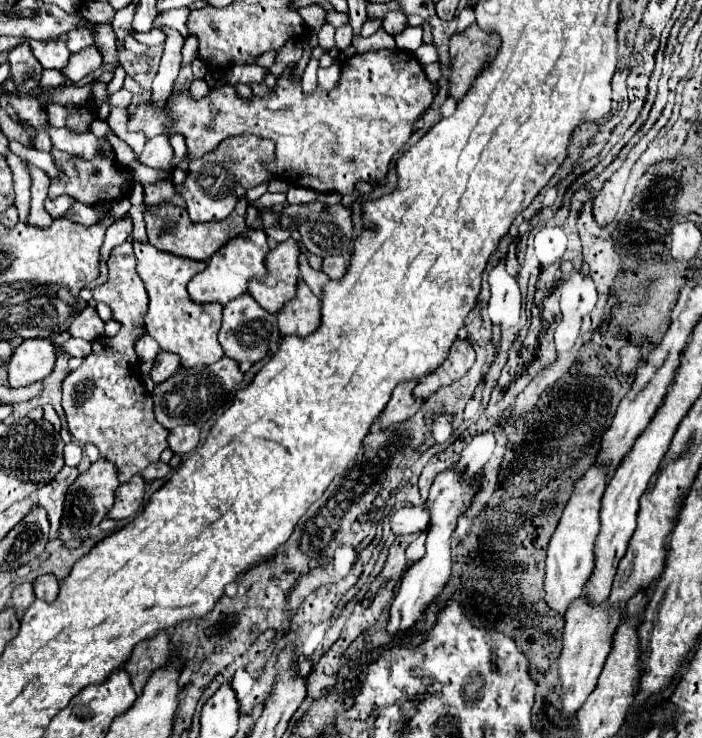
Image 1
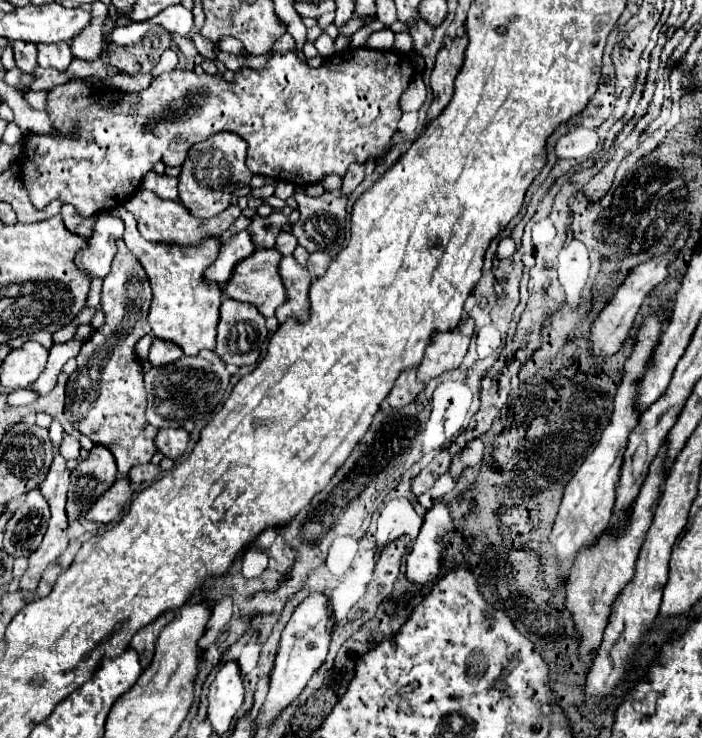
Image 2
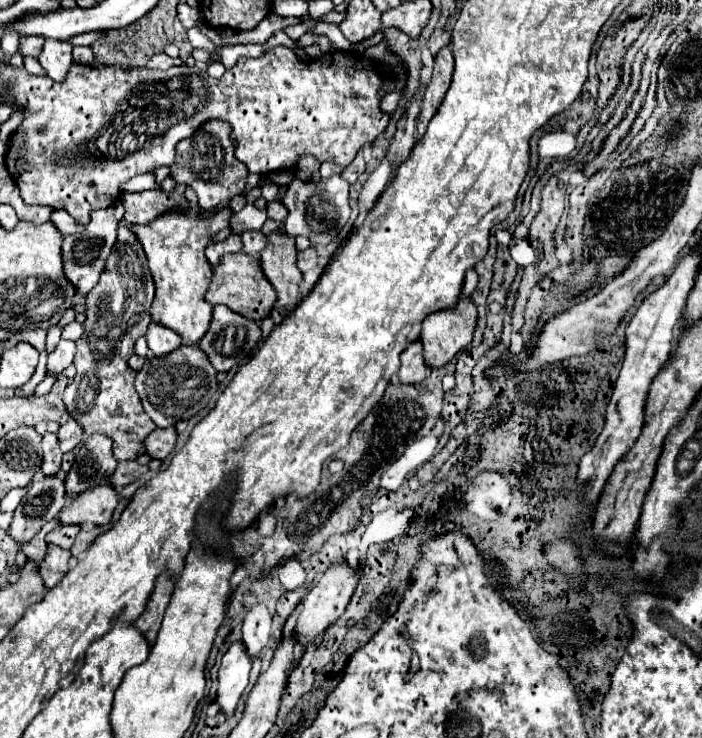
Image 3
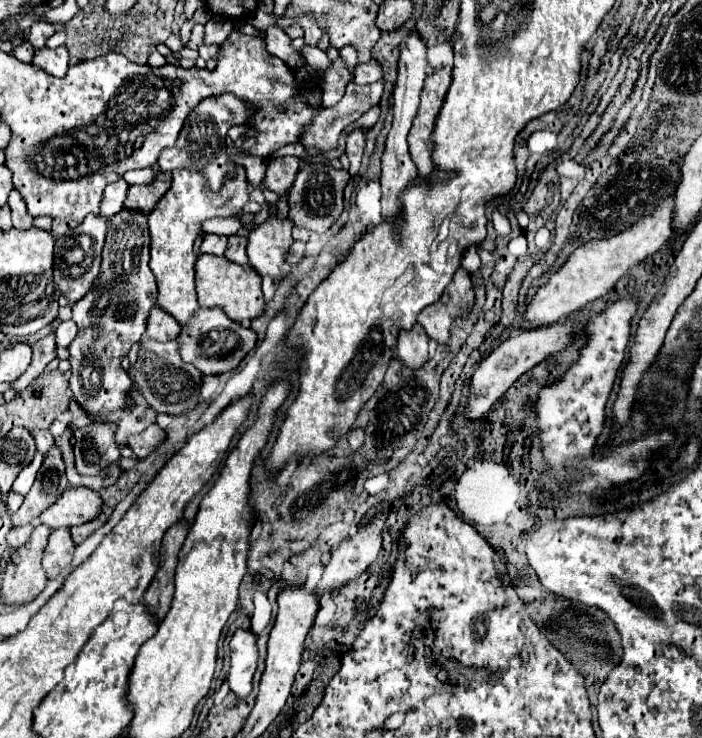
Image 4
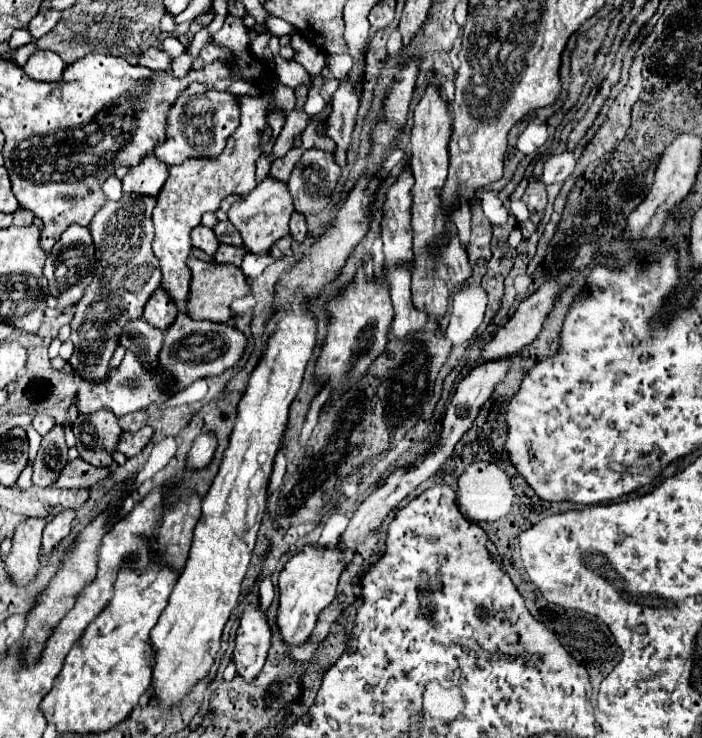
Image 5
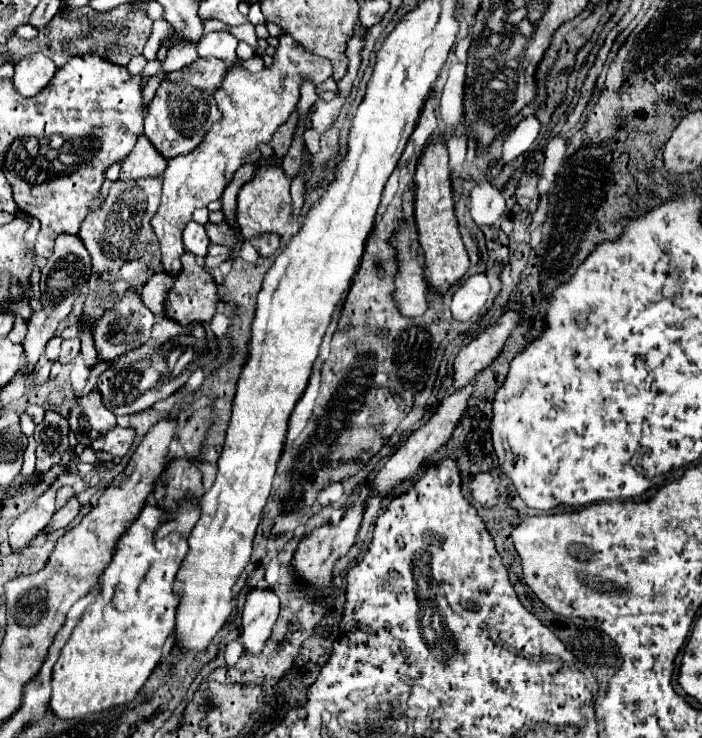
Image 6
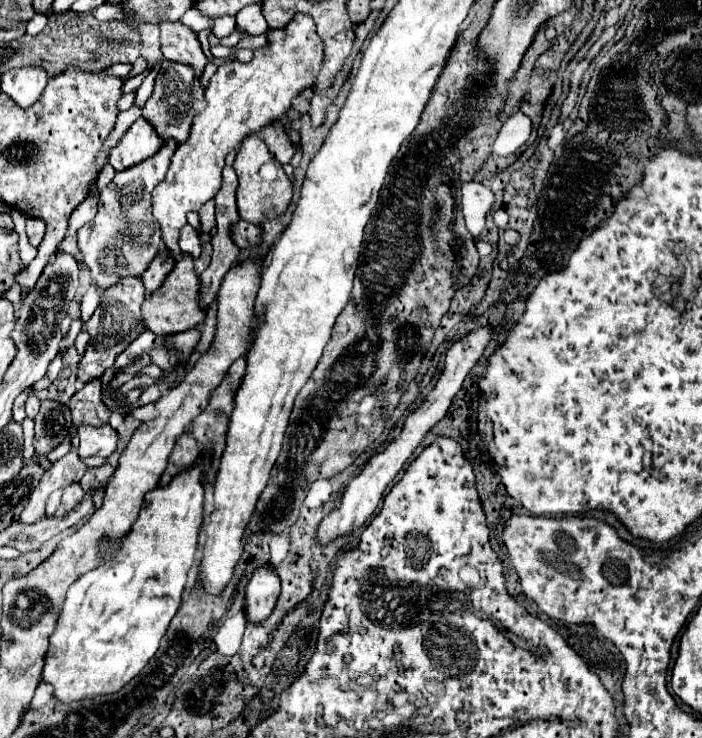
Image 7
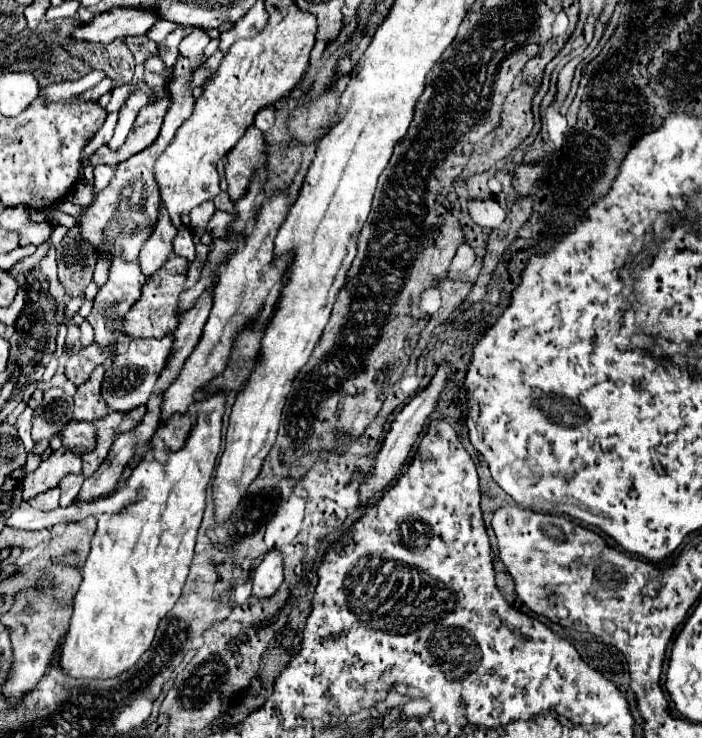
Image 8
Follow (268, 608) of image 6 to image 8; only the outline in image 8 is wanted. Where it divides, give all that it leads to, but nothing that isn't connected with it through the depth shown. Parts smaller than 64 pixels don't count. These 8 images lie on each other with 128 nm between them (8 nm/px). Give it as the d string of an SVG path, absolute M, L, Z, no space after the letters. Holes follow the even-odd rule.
M280 550L268 552L262 562L252 572L252 596L254 598L270 598L284 582L282 574L282 554Z

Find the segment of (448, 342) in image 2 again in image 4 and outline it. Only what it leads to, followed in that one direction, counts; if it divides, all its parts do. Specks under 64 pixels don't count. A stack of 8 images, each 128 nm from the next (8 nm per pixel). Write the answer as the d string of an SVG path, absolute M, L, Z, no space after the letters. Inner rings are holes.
M462 268L454 274L450 288L442 294L438 304L424 308L418 316L418 324L424 326L426 334L440 346L450 342L450 326L464 314L468 314L474 306L474 290L468 272Z

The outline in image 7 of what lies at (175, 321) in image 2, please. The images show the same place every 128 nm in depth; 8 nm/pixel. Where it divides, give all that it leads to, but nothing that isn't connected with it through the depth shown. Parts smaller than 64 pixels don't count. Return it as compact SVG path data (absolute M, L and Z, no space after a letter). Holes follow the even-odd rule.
M294 16L292 24L288 24L286 28L282 28L280 32L268 30L268 44L264 48L258 48L254 52L254 58L250 64L224 64L218 68L218 72L210 78L210 84L206 88L206 98L208 98L208 106L202 114L196 116L194 120L194 128L190 134L188 144L180 144L170 160L170 168L166 174L166 180L162 184L158 184L158 188L154 190L152 202L154 202L154 218L158 220L160 228L162 228L162 242L170 254L170 258L176 260L176 256L180 256L180 246L178 246L178 236L180 236L180 228L186 224L186 214L190 210L200 210L204 206L204 202L212 200L216 196L216 192L222 186L222 170L226 166L226 156L230 154L230 150L236 150L242 140L252 134L252 132L260 132L264 126L270 126L272 122L280 120L282 116L286 116L292 108L292 100L306 88L314 86L320 70L322 70L322 40L316 32L316 24L310 16Z

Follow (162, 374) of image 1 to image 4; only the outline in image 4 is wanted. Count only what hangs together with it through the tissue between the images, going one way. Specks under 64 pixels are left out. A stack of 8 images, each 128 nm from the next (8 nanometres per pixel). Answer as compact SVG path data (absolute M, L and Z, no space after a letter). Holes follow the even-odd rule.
M158 306L152 308L152 312L148 316L146 336L150 336L152 340L158 340L158 342L168 342L168 340L176 340L180 330L182 328L178 328L176 320L170 320L170 316L160 312Z

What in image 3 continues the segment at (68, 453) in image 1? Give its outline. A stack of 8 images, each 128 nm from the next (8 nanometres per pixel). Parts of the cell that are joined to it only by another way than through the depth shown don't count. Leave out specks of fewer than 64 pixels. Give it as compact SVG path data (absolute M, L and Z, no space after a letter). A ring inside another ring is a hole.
M66 420L60 430L58 430L58 440L60 440L60 450L66 454L66 452L72 452L78 448L79 442L82 442L84 432L82 428L78 426L76 420Z

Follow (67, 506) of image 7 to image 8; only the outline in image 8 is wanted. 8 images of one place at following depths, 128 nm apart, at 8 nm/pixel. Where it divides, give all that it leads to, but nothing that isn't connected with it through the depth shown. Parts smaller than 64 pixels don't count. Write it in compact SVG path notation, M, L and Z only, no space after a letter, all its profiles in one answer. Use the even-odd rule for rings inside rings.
M78 474L78 476L64 476L62 478L62 484L58 484L58 488L60 488L60 506L62 508L66 508L66 506L70 506L74 502L76 494L82 488L82 480L84 480L82 474Z

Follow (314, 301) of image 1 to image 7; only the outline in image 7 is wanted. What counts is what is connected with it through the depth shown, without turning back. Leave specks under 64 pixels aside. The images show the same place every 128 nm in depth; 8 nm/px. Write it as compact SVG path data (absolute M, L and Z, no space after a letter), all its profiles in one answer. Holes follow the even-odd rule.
M250 134L242 142L236 162L234 162L234 170L238 174L236 204L238 204L238 212L242 220L260 226L264 224L266 218L280 218L286 214L290 200L292 200L292 182L286 176L282 164L278 164L272 158L268 146L258 134Z

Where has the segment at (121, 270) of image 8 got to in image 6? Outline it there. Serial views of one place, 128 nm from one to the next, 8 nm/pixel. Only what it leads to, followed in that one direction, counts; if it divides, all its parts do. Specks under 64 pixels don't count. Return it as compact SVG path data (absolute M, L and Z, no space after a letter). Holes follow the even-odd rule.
M128 292L114 308L114 312L106 312L94 326L94 346L98 350L98 358L112 360L122 354L126 354L132 348L140 348L150 340L152 326L154 326L154 314L142 304L140 296L134 296Z

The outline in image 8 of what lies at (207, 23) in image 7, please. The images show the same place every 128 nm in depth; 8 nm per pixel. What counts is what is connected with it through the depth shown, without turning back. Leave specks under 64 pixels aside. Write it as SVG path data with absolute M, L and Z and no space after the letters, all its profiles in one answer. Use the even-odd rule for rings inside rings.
M160 20L160 22L156 22L156 24L150 28L150 32L148 32L146 36L148 36L150 40L162 42L162 40L166 40L166 36L168 36L170 32L174 32L178 26L180 26L180 24L174 24L174 22L168 22L168 20Z

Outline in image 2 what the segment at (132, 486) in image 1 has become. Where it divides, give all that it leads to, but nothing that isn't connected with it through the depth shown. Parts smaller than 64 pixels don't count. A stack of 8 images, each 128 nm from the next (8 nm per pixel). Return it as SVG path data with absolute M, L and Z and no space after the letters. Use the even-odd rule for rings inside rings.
M118 478L114 482L114 488L110 488L110 492L106 492L106 496L102 496L102 500L94 502L94 508L90 508L86 518L94 520L98 524L114 522L122 514L122 510L130 504L132 494L134 492L130 488L130 480Z

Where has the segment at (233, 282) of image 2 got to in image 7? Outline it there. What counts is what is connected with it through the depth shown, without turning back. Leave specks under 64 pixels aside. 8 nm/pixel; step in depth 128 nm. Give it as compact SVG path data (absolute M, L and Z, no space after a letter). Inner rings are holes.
M184 254L180 258L180 262L176 260L174 270L166 276L164 284L142 306L142 314L146 316L146 326L154 334L164 336L164 334L174 334L174 332L184 332L184 330L190 330L190 328L196 328L198 324L202 324L206 318L206 308L202 308L198 302L200 288L202 288L202 284L194 270L194 258Z

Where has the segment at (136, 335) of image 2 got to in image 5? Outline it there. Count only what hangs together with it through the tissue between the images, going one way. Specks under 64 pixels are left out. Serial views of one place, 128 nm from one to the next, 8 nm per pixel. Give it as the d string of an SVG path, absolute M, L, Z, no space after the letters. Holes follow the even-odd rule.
M124 194L118 202L106 204L88 226L98 252L96 276L86 288L84 298L74 308L70 336L74 354L68 362L76 374L92 382L104 382L108 378L110 360L118 348L124 324L142 318L146 302L162 284L162 272L152 252L154 204L156 200L150 200L148 196ZM138 410L134 414L126 414L120 418L120 428L124 432L138 432L142 426L146 426L148 422L148 412L146 410Z

